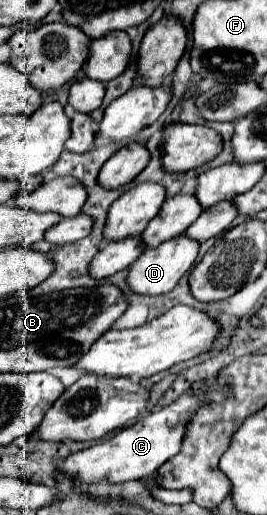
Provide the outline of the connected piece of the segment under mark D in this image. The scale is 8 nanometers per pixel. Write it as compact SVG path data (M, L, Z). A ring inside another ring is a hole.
M176 236L164 244L160 244L158 248L148 248L140 254L140 258L128 268L128 276L126 276L126 284L130 286L132 292L142 294L142 296L160 296L170 292L178 280L192 268L196 256L198 256L198 248L200 244L182 236Z

